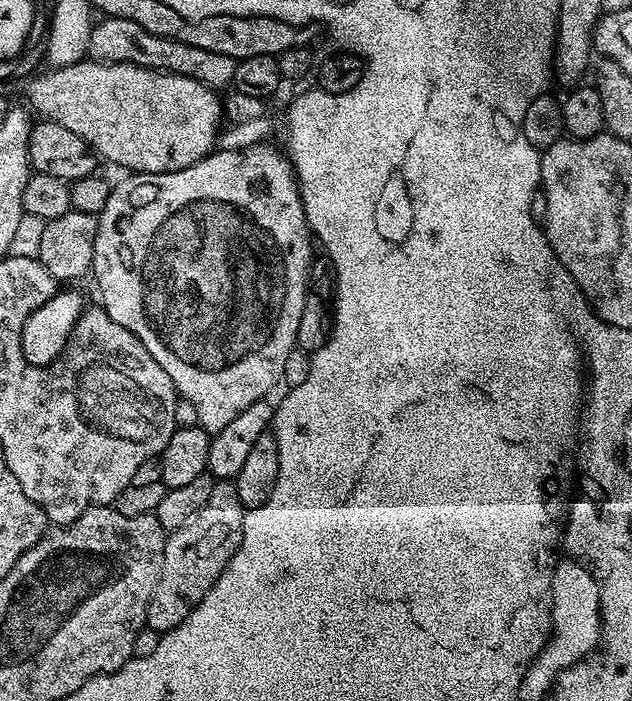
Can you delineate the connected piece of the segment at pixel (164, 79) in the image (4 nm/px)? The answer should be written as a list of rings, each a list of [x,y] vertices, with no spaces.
[[[81,62],[71,64],[65,68],[52,68],[47,70],[41,76],[36,76],[28,84],[28,101],[27,107],[31,109],[37,117],[49,120],[55,124],[66,126],[70,130],[74,130],[74,134],[78,134],[78,138],[82,138],[88,143],[101,157],[105,156],[112,164],[117,164],[120,168],[128,168],[129,173],[139,174],[142,172],[177,172],[191,164],[197,164],[198,161],[204,159],[217,147],[218,137],[222,131],[222,123],[226,113],[221,97],[217,89],[208,88],[202,82],[198,82],[194,78],[186,78],[182,74],[174,74],[173,72],[159,72],[157,68],[143,68],[137,64],[97,64],[95,62]]]

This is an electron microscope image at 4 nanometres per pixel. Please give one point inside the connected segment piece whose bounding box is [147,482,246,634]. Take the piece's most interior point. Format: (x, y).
(195, 554)

